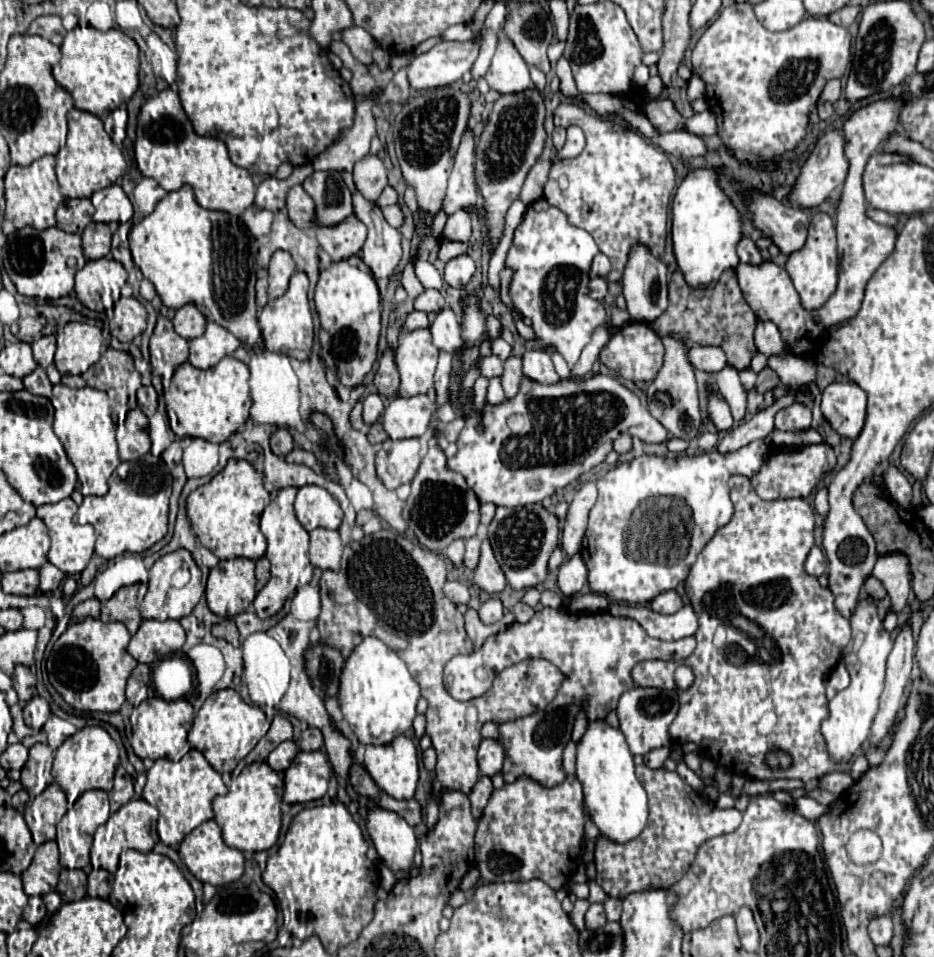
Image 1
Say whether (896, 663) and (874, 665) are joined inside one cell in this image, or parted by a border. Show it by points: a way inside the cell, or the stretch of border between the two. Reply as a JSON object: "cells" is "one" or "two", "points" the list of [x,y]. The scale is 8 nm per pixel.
{"cells":"two","points":[[868,743],[873,720],[880,706],[880,697],[884,690],[886,678],[887,658],[891,653],[894,640]]}

